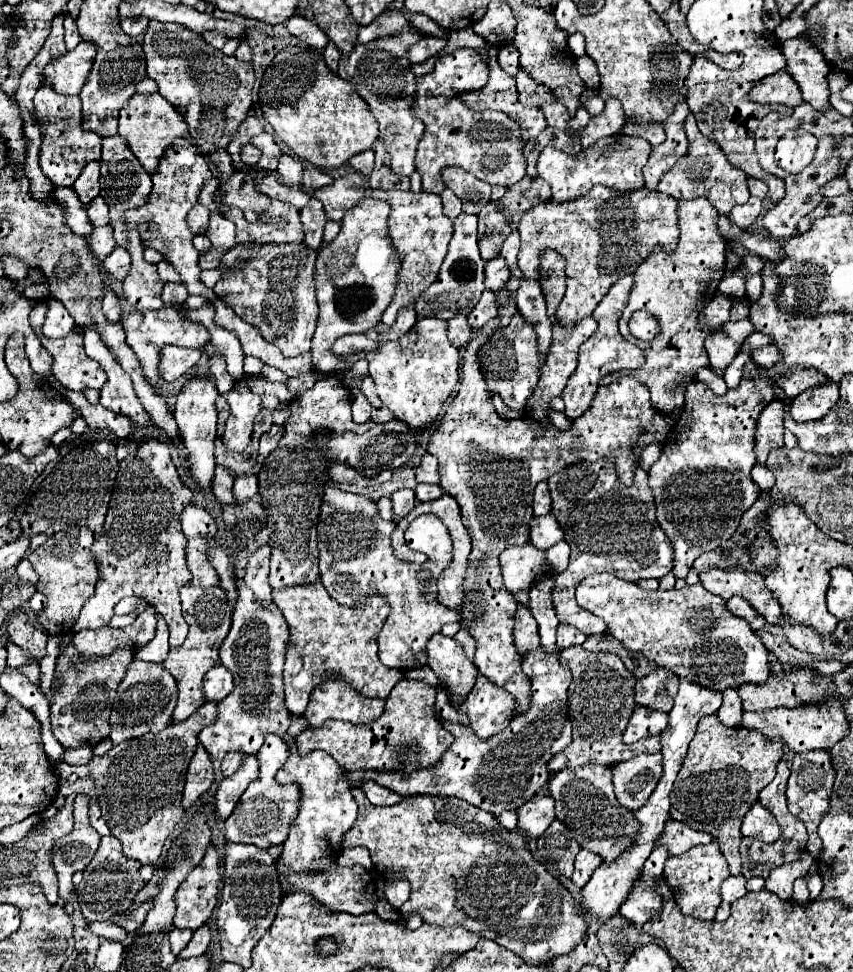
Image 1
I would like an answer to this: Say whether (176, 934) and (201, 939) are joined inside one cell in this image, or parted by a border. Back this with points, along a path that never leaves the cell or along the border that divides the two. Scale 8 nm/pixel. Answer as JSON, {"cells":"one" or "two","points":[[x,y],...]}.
{"cells":"two","points":[[178,957],[179,953],[181,953],[181,951],[185,949],[185,947],[187,947],[189,941],[191,941],[191,939],[193,938],[194,932]]}

